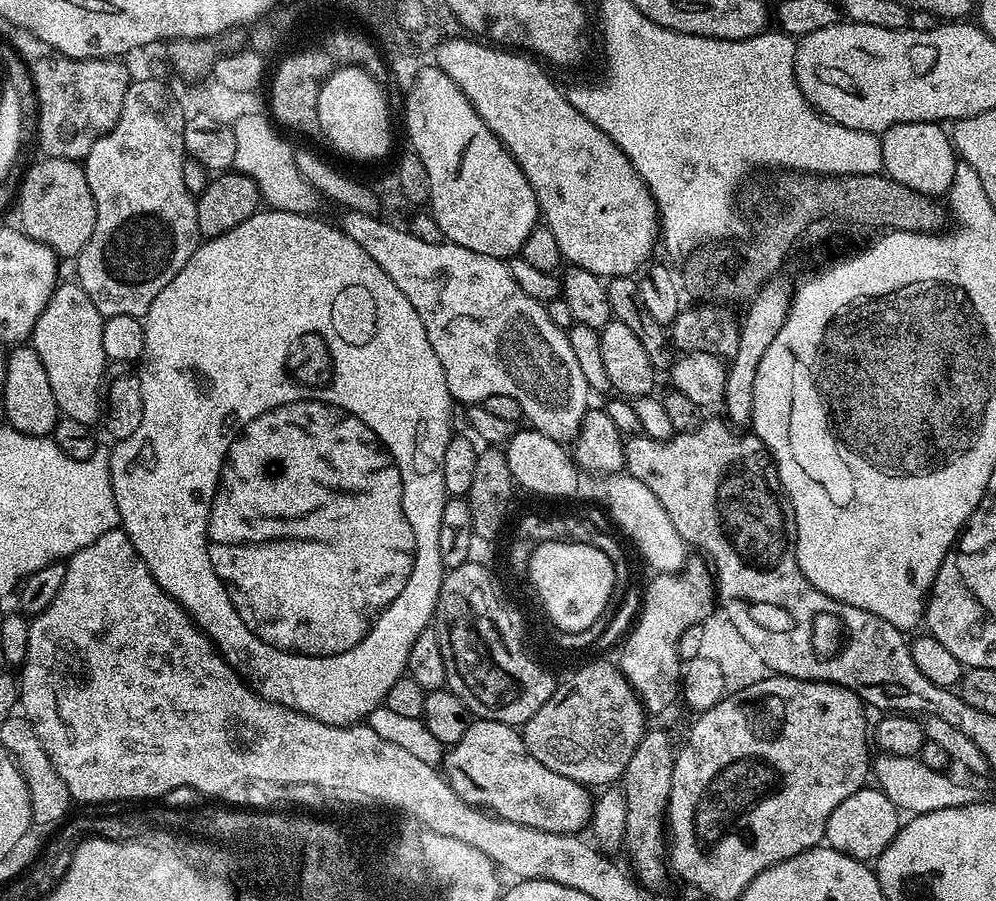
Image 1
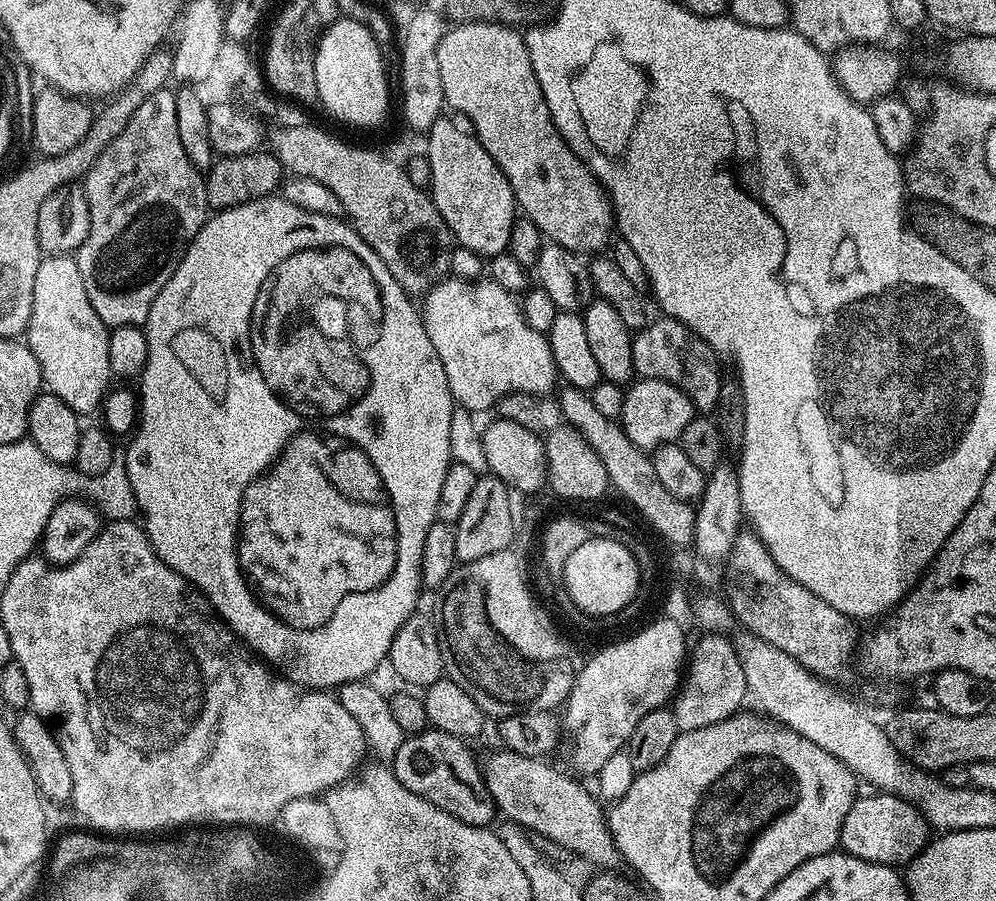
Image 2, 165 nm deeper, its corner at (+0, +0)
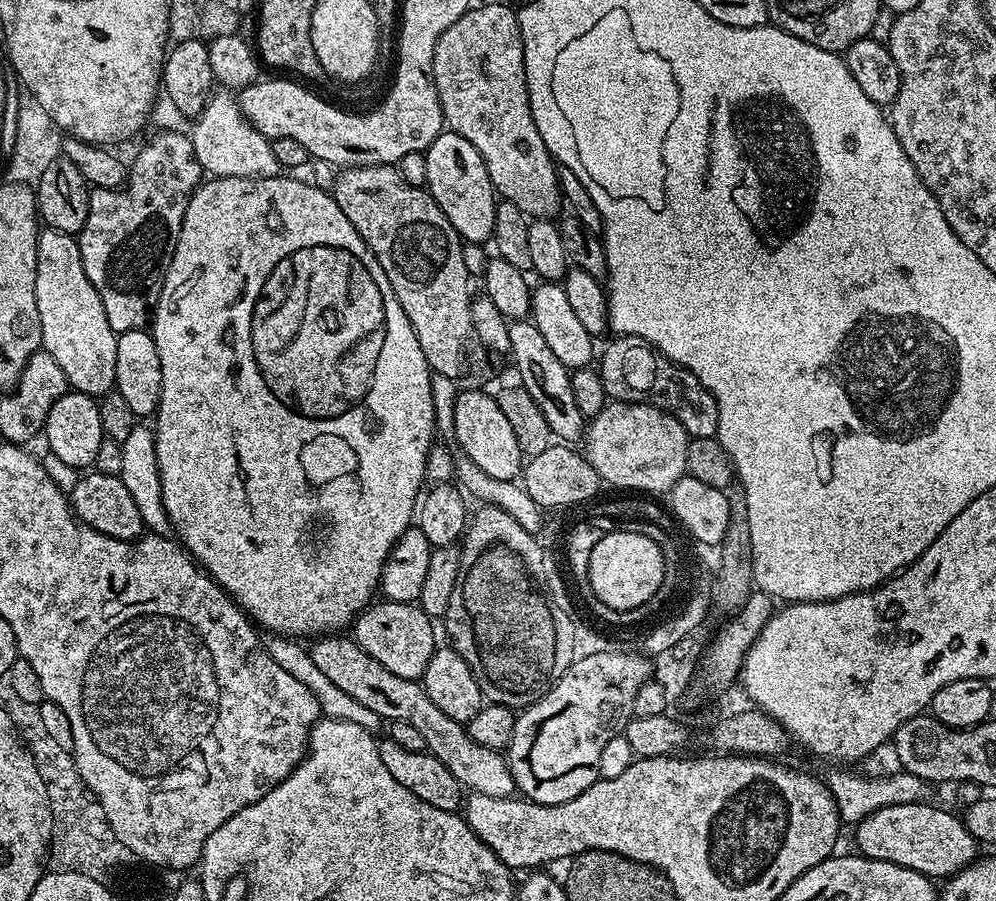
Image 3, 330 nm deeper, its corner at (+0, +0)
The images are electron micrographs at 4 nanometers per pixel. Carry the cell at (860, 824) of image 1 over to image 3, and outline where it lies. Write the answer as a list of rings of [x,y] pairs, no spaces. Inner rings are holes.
[[[923,802],[906,805],[890,805],[885,808],[875,810],[870,813],[859,824],[855,825],[856,844],[859,855],[866,858],[874,858],[882,862],[894,862],[898,866],[906,866],[915,872],[929,878],[947,878],[953,876],[955,872],[963,870],[967,864],[977,859],[978,843],[971,836],[970,830],[964,825],[963,819],[959,815],[947,812],[944,808],[935,808],[931,802]]]

